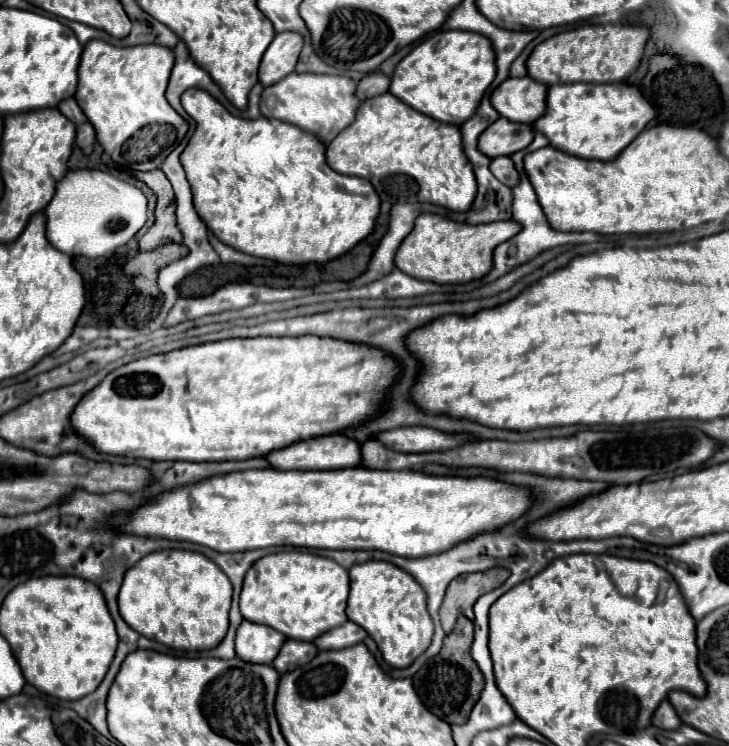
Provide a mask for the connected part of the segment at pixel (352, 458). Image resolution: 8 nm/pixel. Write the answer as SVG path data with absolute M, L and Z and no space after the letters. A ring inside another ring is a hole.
M323 435L297 441L285 449L267 455L273 469L341 469L357 467L361 461L361 443L347 435Z

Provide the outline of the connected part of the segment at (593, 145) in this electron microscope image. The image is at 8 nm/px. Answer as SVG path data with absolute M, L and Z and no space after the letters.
M565 83L553 85L547 93L545 117L533 127L541 131L555 149L583 159L615 159L655 117L655 109L641 91L627 83Z

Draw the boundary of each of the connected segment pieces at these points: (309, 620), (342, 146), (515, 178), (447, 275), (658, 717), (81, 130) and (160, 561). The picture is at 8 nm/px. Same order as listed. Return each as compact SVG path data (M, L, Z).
M281 551L261 557L245 575L241 615L253 623L273 627L289 639L313 641L347 621L347 597L349 573L333 559L307 551Z
M391 93L361 103L357 121L327 145L327 163L341 175L367 179L389 203L433 203L467 211L477 195L477 181L455 125L435 121Z
M497 157L497 159L493 159L491 161L491 169L493 169L493 175L499 181L505 181L505 185L515 187L519 183L519 173L517 173L511 157Z
M421 213L415 221L413 231L401 243L395 265L421 281L433 283L469 283L473 279L481 279L493 267L493 249L503 241L515 237L521 231L521 225L513 219L495 221L489 225L467 225L445 219L433 213Z
M667 699L657 707L657 711L653 715L653 725L661 727L661 729L677 729L681 725L681 719L677 717L675 709L669 705Z
M83 123L77 127L77 139L75 143L81 147L83 153L91 153L95 145L95 129L91 123Z
M161 549L145 555L125 573L119 591L119 613L139 635L173 649L203 651L221 643L229 627L233 587L229 577L203 553Z

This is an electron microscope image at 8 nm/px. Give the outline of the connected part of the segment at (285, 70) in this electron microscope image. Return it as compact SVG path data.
M277 33L261 59L259 81L267 87L293 73L301 47L303 37L299 33Z

